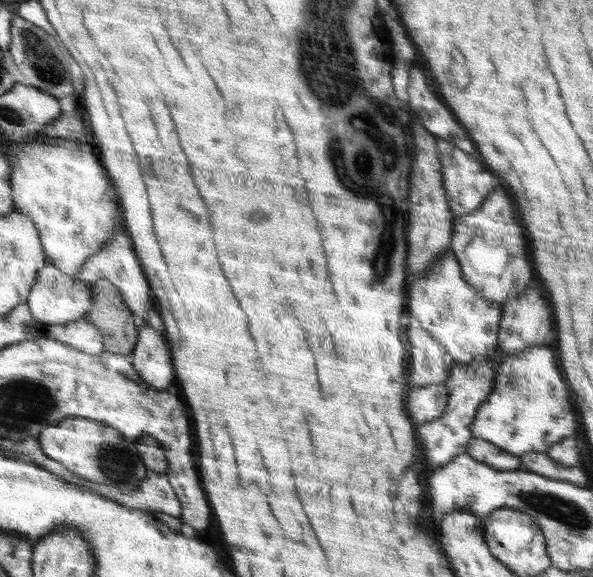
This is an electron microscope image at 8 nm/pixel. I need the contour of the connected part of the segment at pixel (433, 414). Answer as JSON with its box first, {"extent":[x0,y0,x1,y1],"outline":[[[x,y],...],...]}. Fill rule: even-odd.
{"extent":[406,383,448,422],"outline":[[[444,383],[424,387],[409,387],[406,392],[406,411],[413,422],[437,420],[448,403]]]}

